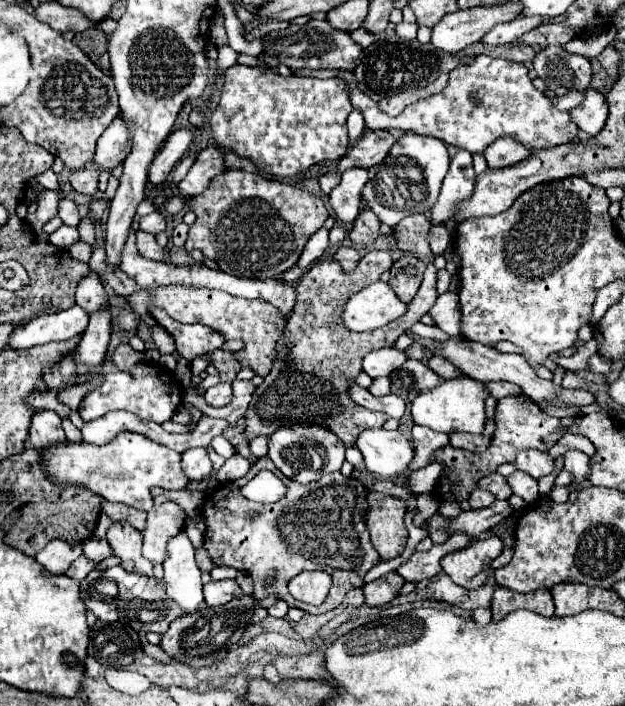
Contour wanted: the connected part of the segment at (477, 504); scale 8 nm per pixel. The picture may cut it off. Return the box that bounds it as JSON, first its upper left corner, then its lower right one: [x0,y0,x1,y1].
[467,489,495,509]

